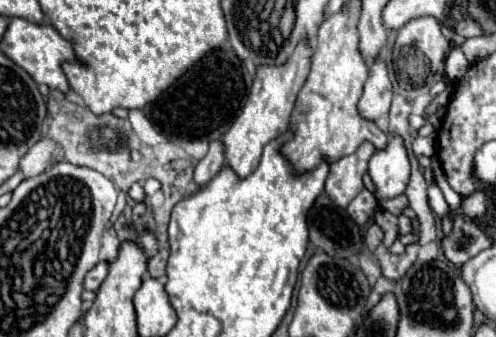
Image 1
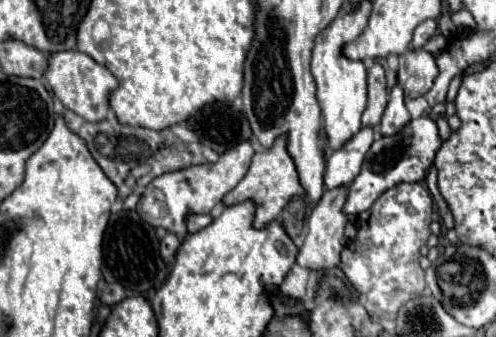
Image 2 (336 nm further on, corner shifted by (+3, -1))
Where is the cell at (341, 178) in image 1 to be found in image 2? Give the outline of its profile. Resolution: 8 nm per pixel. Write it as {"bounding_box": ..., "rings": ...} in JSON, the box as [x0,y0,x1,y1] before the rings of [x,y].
{"bounding_box":[298,186,352,270],"rings":[[[344,186],[324,190],[320,202],[312,208],[310,218],[308,218],[306,240],[304,240],[304,246],[298,252],[298,264],[300,266],[308,266],[308,268],[314,268],[314,270],[324,270],[324,268],[330,270],[330,268],[340,264],[340,252],[346,244],[344,226],[346,226],[348,220],[352,220],[352,216],[344,212],[346,198],[348,198],[348,190]]]}

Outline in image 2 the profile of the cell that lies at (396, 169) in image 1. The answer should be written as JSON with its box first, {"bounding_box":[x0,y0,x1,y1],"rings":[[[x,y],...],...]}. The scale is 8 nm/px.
{"bounding_box":[378,84,410,136],"rings":[[[396,84],[390,90],[388,106],[378,124],[378,130],[382,136],[394,136],[396,132],[400,132],[400,128],[404,128],[404,124],[408,124],[408,120],[410,120],[410,114],[404,106],[404,90]]]}

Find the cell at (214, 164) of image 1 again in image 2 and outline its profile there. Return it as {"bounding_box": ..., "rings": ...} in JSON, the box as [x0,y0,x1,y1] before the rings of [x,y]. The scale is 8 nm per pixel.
{"bounding_box":[188,214,212,232],"rings":[[[190,214],[188,216],[188,232],[198,232],[200,228],[206,228],[212,222],[210,214]]]}

